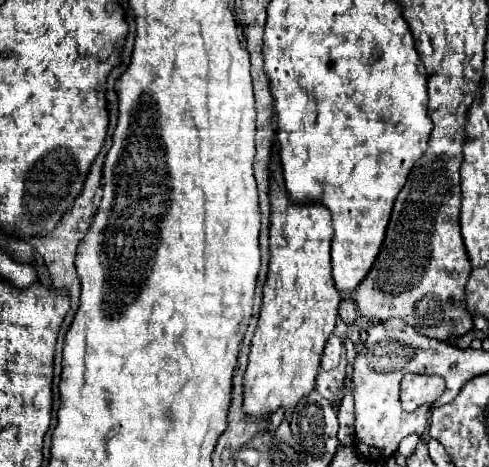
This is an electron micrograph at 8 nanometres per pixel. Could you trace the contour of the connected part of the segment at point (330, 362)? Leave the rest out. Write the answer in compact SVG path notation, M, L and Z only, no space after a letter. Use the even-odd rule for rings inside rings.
M330 336L324 354L322 354L322 370L332 370L340 362L340 352L342 352L342 340L338 336Z

